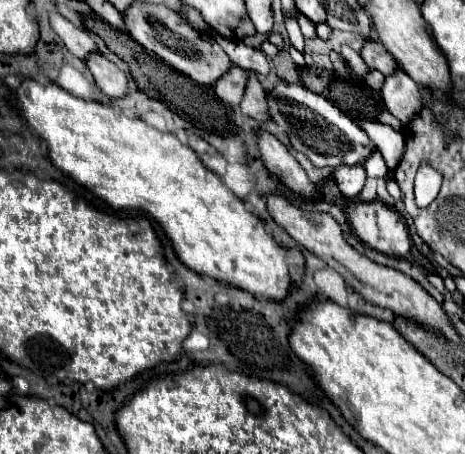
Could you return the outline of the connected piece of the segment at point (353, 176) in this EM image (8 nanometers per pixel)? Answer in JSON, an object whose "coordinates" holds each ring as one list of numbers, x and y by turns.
{"coordinates":[[342,165,334,171,334,181,338,183,338,187,346,199,354,199,354,197,358,197,358,193,364,187,366,171,362,165,352,165,352,167]]}

